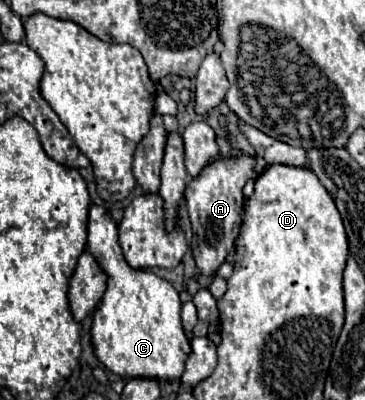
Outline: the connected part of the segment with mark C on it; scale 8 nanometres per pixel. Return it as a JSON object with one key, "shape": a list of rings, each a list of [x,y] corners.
{"shape":[[[91,205],[87,223],[86,251],[106,273],[106,291],[92,315],[92,347],[108,371],[122,377],[180,379],[190,353],[190,343],[180,321],[178,291],[146,269],[130,267],[120,251],[116,223],[99,205]]]}

